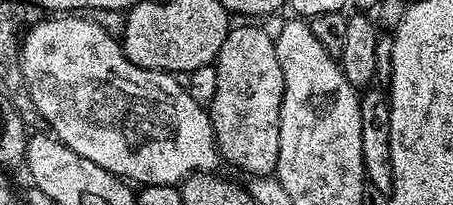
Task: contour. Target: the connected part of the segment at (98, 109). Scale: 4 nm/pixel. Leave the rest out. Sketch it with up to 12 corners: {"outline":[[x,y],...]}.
{"outline":[[90,16],[22,39],[43,123],[142,186],[222,162],[209,111]]}

